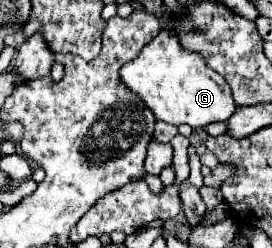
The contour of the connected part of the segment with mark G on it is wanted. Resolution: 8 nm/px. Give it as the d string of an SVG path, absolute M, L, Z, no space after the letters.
M162 30L150 44L146 44L138 58L122 66L120 74L124 84L132 92L140 94L158 120L174 126L188 124L194 130L206 128L212 122L226 122L236 110L226 80L206 66L200 52L186 50L178 42L178 34L174 30Z

